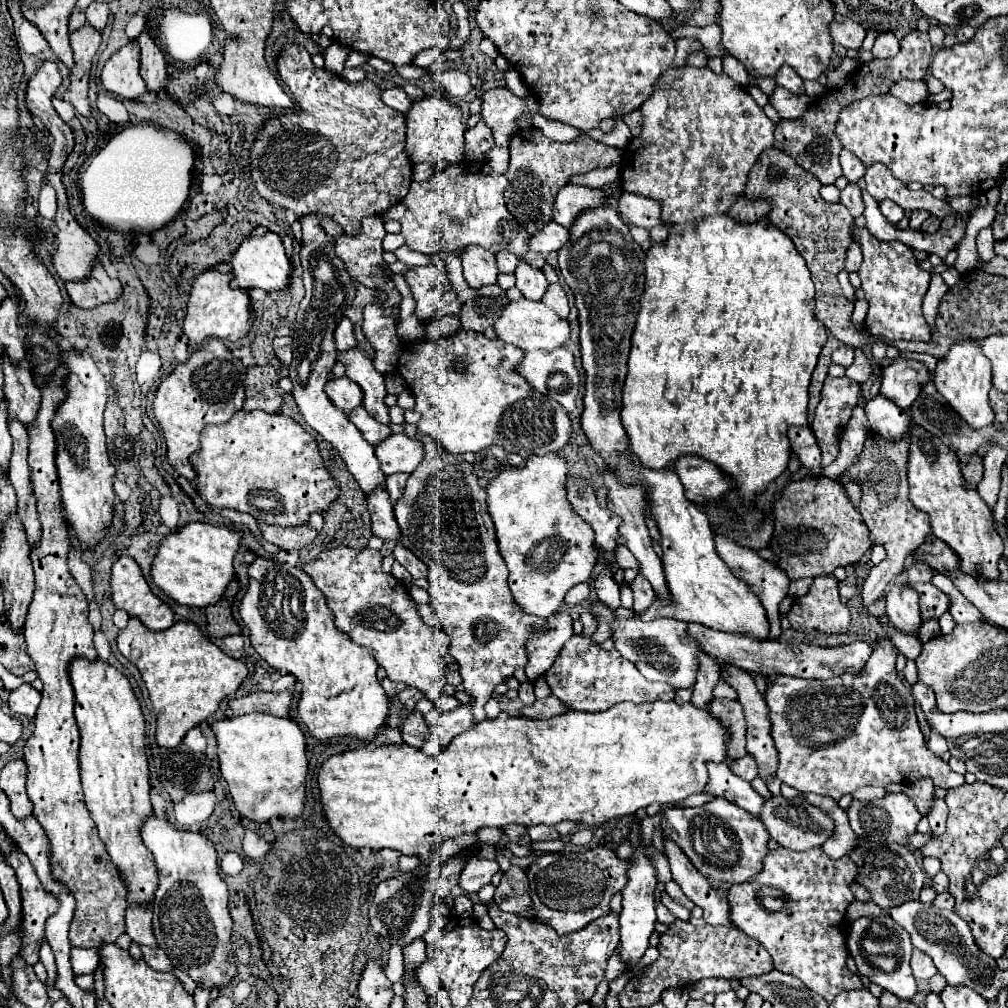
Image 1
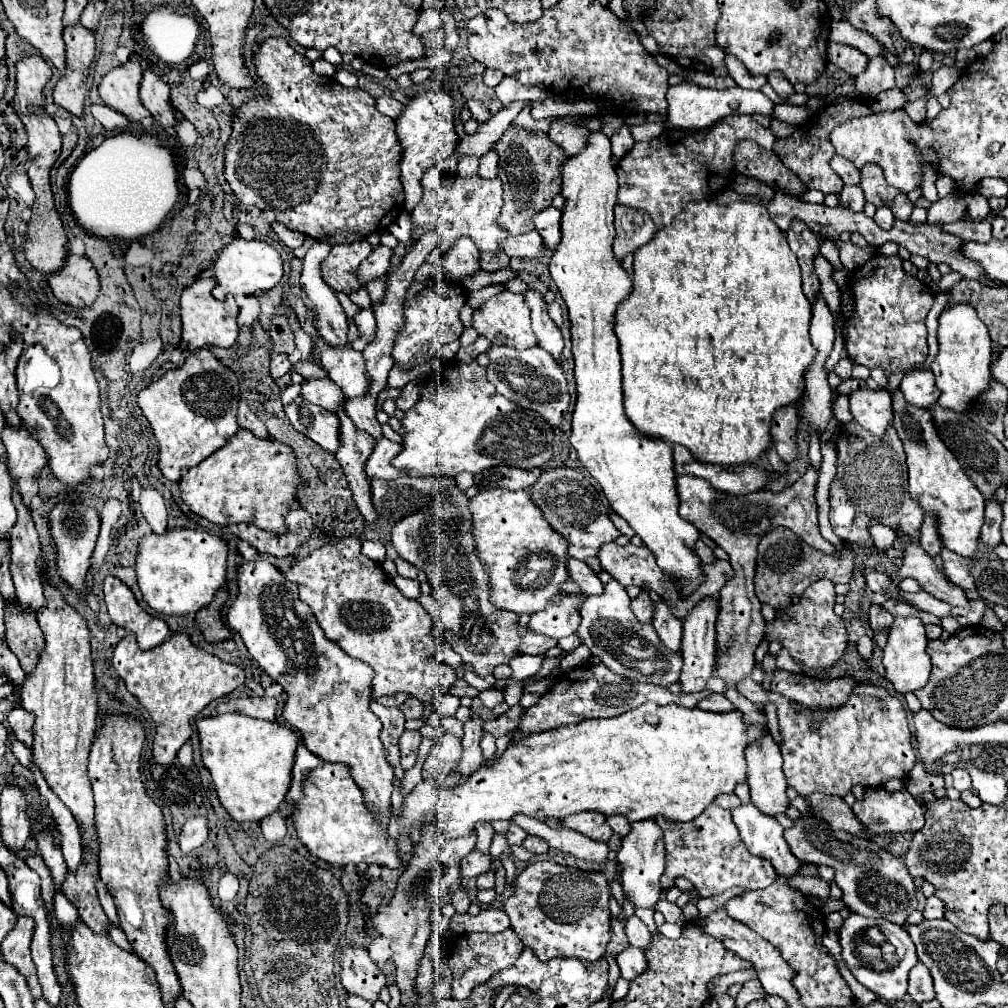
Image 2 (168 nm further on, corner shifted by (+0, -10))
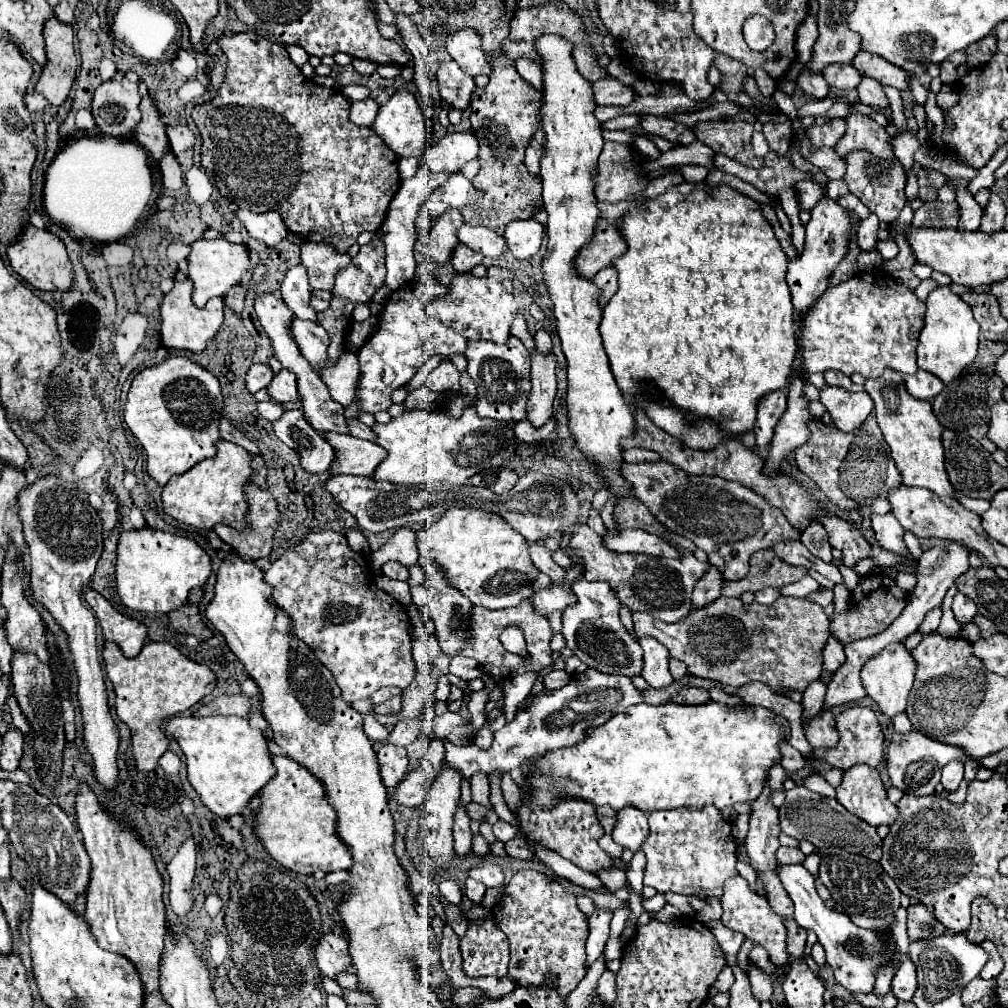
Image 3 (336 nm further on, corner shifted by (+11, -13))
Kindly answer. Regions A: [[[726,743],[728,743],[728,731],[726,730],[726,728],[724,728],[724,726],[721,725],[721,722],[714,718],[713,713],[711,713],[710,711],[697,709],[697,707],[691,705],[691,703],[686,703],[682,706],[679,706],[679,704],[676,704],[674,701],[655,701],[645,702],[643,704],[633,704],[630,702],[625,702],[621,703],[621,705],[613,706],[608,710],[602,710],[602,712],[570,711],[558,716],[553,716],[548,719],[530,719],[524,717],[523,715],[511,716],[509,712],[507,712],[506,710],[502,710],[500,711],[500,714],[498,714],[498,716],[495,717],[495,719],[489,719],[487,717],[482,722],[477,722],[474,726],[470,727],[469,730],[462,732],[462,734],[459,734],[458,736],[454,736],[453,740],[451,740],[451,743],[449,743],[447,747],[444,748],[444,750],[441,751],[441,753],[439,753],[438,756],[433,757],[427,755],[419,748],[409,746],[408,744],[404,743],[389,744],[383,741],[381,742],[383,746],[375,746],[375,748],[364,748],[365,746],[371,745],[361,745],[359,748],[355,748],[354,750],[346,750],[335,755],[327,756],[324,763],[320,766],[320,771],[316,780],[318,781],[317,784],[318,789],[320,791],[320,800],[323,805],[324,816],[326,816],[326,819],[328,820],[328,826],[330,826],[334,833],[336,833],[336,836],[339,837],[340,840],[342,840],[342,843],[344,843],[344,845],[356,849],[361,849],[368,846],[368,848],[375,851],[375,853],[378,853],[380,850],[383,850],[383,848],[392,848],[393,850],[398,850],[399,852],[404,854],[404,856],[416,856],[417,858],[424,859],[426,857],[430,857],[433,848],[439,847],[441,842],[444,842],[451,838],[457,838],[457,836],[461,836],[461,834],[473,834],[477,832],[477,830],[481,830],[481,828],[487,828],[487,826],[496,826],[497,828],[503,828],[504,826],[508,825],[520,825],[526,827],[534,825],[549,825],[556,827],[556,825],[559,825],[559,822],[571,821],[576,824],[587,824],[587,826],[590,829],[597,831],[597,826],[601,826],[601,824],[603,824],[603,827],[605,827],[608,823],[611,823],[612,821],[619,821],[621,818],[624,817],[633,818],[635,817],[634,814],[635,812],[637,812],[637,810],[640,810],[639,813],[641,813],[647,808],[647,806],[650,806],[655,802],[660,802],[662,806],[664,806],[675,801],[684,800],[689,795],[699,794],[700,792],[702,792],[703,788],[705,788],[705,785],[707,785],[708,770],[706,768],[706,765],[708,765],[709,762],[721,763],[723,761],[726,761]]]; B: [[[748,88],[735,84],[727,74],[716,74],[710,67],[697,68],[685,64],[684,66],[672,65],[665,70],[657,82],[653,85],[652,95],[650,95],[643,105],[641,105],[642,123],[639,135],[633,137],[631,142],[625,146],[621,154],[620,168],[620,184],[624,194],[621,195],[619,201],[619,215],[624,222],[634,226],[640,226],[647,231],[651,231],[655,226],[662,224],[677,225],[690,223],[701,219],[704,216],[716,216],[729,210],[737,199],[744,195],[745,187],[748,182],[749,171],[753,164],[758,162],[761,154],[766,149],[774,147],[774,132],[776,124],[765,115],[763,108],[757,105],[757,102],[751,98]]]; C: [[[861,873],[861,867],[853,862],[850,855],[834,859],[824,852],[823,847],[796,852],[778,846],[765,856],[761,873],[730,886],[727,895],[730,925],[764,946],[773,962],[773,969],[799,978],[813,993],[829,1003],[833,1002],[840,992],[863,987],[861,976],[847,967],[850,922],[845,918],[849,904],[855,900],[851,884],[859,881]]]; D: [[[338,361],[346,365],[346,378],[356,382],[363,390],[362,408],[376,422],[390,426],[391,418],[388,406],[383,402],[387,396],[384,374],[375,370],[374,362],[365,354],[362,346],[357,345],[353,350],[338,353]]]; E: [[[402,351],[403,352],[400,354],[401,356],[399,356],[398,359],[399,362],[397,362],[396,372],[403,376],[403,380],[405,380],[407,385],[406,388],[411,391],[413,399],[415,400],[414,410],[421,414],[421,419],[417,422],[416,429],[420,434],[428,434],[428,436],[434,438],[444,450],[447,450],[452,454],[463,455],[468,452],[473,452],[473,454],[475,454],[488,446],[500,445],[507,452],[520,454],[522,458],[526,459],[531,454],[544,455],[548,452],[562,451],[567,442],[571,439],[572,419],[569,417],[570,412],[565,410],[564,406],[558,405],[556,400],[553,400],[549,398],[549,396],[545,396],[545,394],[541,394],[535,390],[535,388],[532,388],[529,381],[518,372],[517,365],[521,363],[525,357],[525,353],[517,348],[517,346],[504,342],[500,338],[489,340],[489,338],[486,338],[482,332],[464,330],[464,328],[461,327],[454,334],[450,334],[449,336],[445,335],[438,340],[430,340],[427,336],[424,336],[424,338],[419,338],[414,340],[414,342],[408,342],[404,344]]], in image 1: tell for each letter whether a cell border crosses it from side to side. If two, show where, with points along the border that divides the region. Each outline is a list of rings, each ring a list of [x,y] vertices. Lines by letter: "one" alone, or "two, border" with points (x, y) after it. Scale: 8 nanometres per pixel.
A: one
B: two, border (624, 191), (640, 193), (656, 199), (660, 203), (660, 219), (662, 221)
C: one
D: one
E: one

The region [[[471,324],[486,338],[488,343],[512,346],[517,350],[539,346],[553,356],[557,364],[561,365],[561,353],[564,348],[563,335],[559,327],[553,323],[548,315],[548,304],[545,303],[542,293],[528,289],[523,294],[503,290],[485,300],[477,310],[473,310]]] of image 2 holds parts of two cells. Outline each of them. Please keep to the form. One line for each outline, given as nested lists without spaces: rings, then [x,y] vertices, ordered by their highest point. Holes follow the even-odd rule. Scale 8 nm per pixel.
[[[528,289],[522,295],[530,308],[533,335],[537,338],[538,346],[549,352],[557,364],[561,365],[564,338],[559,327],[549,318],[548,304],[545,303],[542,293]]]
[[[503,290],[499,294],[492,295],[485,300],[477,310],[473,310],[471,324],[479,333],[478,336],[486,338],[488,343],[512,346],[517,350],[537,346],[537,338],[533,335],[530,320],[530,308],[526,303],[525,296]]]

